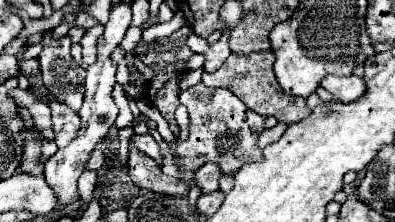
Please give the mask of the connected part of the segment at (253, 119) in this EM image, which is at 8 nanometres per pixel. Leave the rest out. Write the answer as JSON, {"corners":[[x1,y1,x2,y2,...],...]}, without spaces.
{"corners":[[200,82,182,90,180,102,188,108,190,114,190,136,176,148,176,160,184,172,196,172,202,164,214,162,220,166,222,174,232,176,246,162,256,162,262,158,258,136,264,130,266,118,246,108,232,92,226,88,208,88]]}

